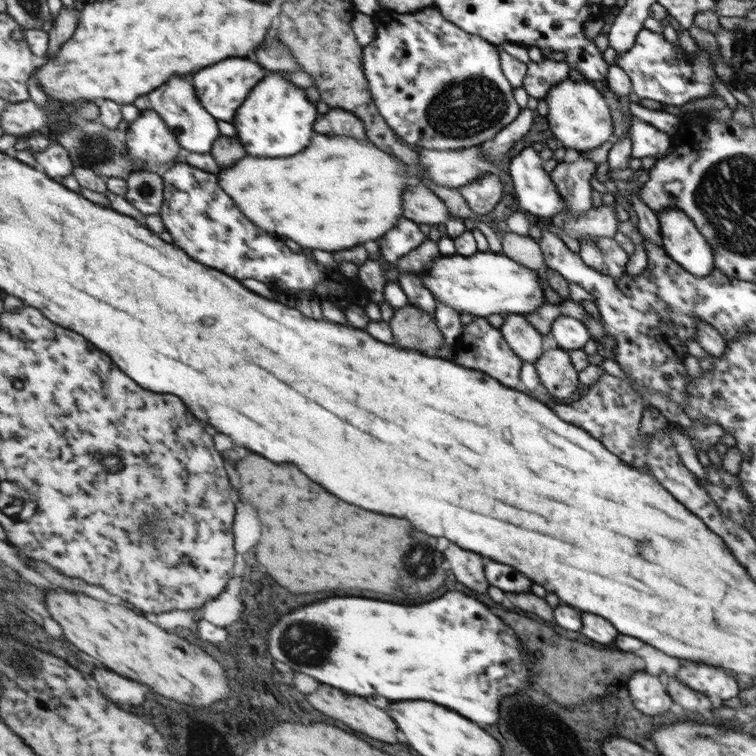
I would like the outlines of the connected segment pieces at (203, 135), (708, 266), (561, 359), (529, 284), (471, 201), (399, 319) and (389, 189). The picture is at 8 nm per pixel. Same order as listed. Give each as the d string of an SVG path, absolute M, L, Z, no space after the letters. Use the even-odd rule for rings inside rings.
M191 76L175 78L173 82L167 82L165 86L167 88L157 88L155 92L149 94L152 110L169 124L169 128L173 130L173 134L177 135L177 140L182 148L189 150L190 153L207 154L207 152L211 152L211 148L215 144L213 140L217 140L221 136L219 122L201 106Z
M667 207L656 212L661 242L669 259L683 270L705 276L713 269L712 251L693 221L683 211Z
M557 347L545 350L534 361L534 368L547 397L561 403L576 398L581 384L577 381L578 372L571 366L568 351Z
M488 250L471 256L439 255L427 269L411 273L421 280L436 302L443 302L443 306L449 306L459 314L472 314L473 318L485 318L489 314L527 314L546 302L539 284L544 274Z
M497 172L485 174L475 178L473 182L459 186L457 188L464 200L465 211L471 214L487 214L493 210L501 198L502 186L497 176Z
M405 304L394 309L388 324L394 345L399 348L432 354L444 344L444 336L434 316L429 316L417 306Z
M313 133L312 140L309 141L309 150L305 150L305 154L295 154L293 158L255 158L255 156L247 156L241 162L237 162L233 168L225 170L223 174L219 174L221 186L225 186L225 191L229 190L229 194L233 194L233 199L237 198L235 202L239 205L239 209L245 210L245 214L249 214L249 218L253 218L253 222L257 222L257 226L269 230L271 234L277 236L285 236L291 238L293 242L297 242L299 246L305 248L317 248L317 250L333 253L344 249L351 249L358 245L363 245L367 240L375 241L384 236L388 230L393 229L397 225L401 213L401 192L407 186L413 185L414 178L413 169L405 165L401 160L388 151L379 149L377 145L373 145L371 141L365 139L354 139L345 135L326 135Z

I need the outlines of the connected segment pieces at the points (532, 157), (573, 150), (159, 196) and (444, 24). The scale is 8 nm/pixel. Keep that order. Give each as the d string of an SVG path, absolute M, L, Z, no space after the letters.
M527 147L510 160L508 174L519 209L537 217L551 218L557 211L567 209L567 202L563 202L541 163L538 152Z
M565 78L549 88L543 96L549 111L546 115L552 138L570 155L588 152L601 146L613 134L611 112L603 96L589 84L589 81L574 81Z
M133 172L127 177L125 198L145 214L159 215L164 203L164 180L160 172Z
M426 7L418 9L417 12L407 14L395 14L393 12L393 14L387 14L387 22L383 22L383 24L376 24L377 17L373 15L370 17L370 22L375 28L375 34L373 40L365 46L364 76L369 78L369 90L373 90L372 102L377 102L377 111L381 110L381 118L392 127L405 144L437 151L469 148L491 140L505 125L515 121L517 114L519 114L519 106L511 98L511 84L500 69L499 49L493 44L487 43L484 39L478 38L467 31L460 30L454 23L449 22L438 8Z

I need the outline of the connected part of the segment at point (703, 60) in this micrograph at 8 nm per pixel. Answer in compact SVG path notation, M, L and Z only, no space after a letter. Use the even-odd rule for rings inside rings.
M639 30L639 33L635 36L633 45L625 52L619 53L614 58L615 66L619 66L627 78L629 78L629 84L631 84L630 92L633 92L639 99L649 99L656 103L664 105L673 105L681 107L681 105L692 101L693 99L701 99L706 96L715 96L717 94L715 89L712 87L713 81L720 81L725 84L715 74L712 61L709 58L709 54L699 50L695 56L685 54L678 44L669 44L659 34L649 32L649 30Z

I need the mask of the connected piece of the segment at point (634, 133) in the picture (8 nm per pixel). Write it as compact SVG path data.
M633 116L630 119L629 134L633 158L653 156L660 159L664 157L663 154L667 148L672 145L671 136Z

